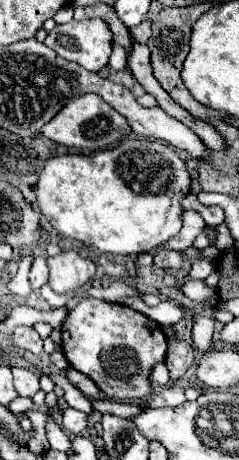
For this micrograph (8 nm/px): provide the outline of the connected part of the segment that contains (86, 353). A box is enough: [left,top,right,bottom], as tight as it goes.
[63,297,167,403]

